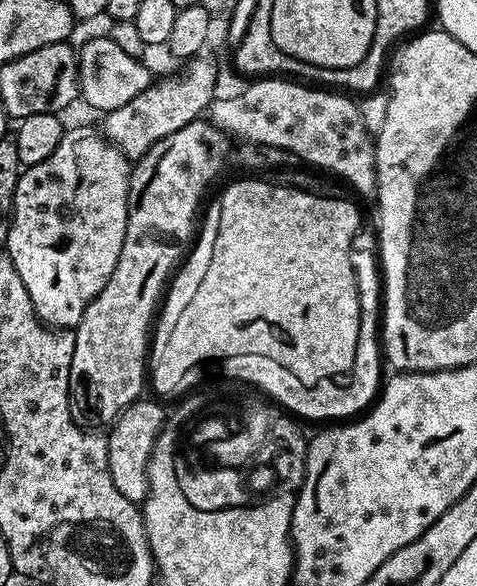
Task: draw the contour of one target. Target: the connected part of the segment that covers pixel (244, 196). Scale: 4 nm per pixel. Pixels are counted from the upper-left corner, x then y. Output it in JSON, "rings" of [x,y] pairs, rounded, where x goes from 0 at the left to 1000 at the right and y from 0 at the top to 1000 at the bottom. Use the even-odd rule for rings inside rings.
{"rings":[[[556,304],[514,305],[522,307],[497,307],[491,314],[476,316],[465,324],[463,336],[438,357],[436,353],[428,357],[430,384],[421,389],[421,404],[398,430],[394,425],[384,449],[369,459],[344,500],[342,517],[325,546],[325,565],[317,573],[317,599],[308,608],[308,635],[317,643],[317,662],[321,655],[331,677],[361,677],[371,672],[371,642],[379,642],[379,631],[396,628],[396,621],[413,621],[413,614],[430,614],[430,608],[488,608],[488,601],[556,601],[556,608],[572,608],[572,614],[589,614],[597,628],[614,628],[614,635],[623,635],[631,648],[648,648],[648,642],[671,643],[694,642],[694,638],[721,643],[738,630],[746,585],[755,570],[757,529],[755,505],[740,507],[740,478],[723,471],[723,422],[734,399],[751,401],[751,387],[757,382],[755,358],[732,343],[732,338],[711,341],[677,338],[627,323],[591,319],[587,312],[566,311],[562,305],[547,307]],[[396,565],[405,568],[390,580],[379,580],[379,567]]]}

